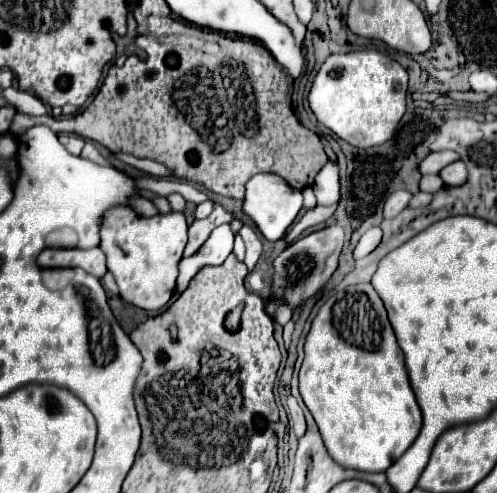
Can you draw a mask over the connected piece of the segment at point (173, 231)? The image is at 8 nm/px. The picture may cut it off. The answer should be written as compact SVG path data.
M117 206L103 218L101 250L107 256L107 270L113 272L121 298L143 310L159 310L169 304L179 276L179 260L187 244L187 222L181 212L141 218L131 208Z

